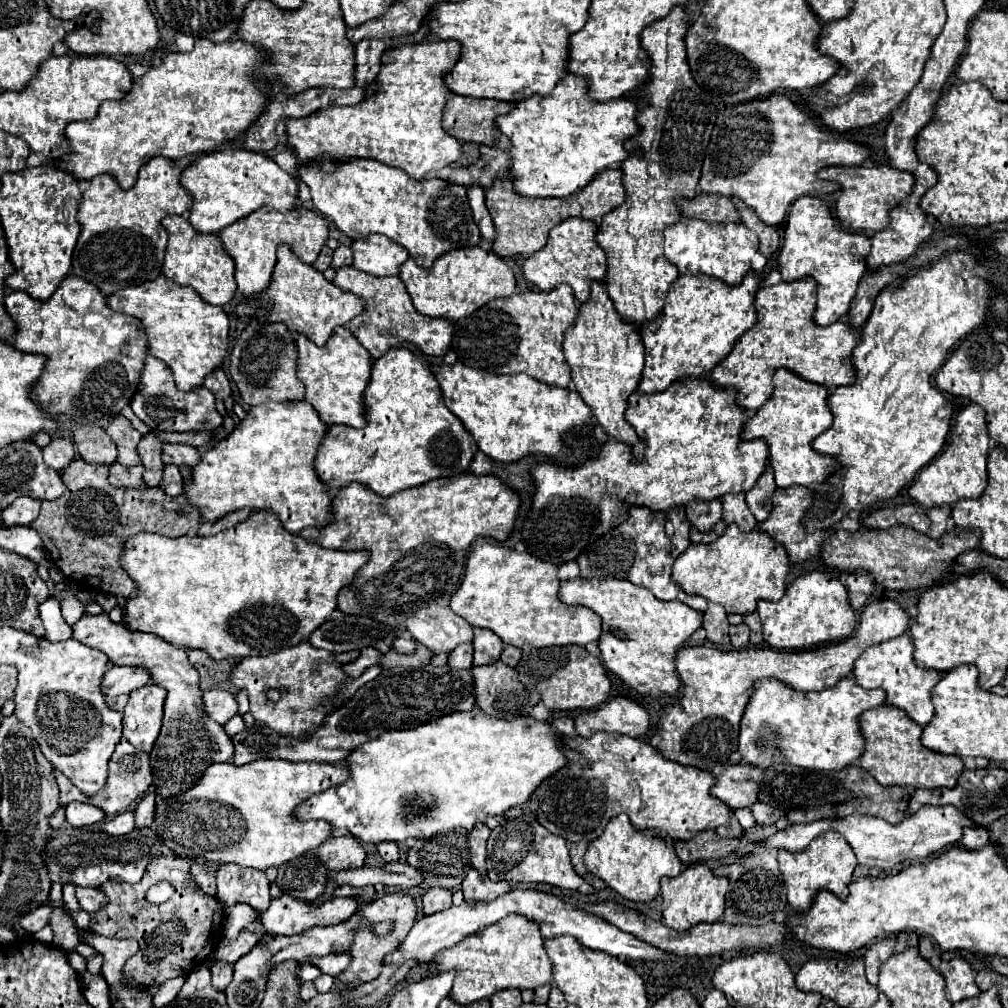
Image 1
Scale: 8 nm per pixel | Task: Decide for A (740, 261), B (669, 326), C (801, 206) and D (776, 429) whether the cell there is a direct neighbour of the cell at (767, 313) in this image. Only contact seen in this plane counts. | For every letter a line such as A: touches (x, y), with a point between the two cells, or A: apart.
A: apart
B: touches (741, 334)
C: touches (816, 301)
D: touches (796, 374)

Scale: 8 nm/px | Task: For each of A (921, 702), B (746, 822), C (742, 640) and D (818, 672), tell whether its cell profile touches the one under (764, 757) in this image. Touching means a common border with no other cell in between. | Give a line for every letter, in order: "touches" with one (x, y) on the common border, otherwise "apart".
A: touches (870, 688)
B: apart
C: apart
D: touches (786, 684)

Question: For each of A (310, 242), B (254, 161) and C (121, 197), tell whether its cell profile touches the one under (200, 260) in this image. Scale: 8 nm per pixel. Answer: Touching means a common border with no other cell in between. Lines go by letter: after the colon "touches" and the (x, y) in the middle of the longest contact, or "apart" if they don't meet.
A: touches (232, 260)
B: touches (196, 229)
C: touches (167, 238)

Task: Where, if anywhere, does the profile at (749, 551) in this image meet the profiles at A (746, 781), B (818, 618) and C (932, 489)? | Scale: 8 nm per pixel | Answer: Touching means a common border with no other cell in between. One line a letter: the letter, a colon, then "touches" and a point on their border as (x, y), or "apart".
A: apart
B: touches (771, 600)
C: apart

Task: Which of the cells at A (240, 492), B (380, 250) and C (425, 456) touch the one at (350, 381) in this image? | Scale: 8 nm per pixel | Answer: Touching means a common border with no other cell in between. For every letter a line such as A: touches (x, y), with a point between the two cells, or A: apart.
A: touches (316, 412)
B: apart
C: touches (364, 404)

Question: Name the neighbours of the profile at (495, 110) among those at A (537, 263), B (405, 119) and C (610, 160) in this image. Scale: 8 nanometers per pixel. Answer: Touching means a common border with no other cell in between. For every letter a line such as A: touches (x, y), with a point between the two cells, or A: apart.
A: apart
B: touches (442, 125)
C: touches (501, 130)

